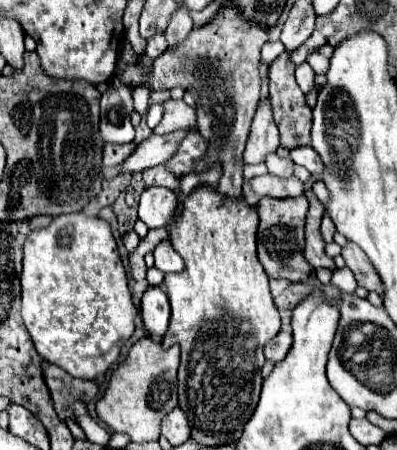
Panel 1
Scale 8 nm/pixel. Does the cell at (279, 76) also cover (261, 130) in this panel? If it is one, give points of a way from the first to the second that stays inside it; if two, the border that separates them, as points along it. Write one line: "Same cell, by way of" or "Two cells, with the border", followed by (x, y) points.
Two cells, with the border (269, 94), (271, 95), (271, 108), (273, 111), (274, 121), (279, 129), (281, 145)

